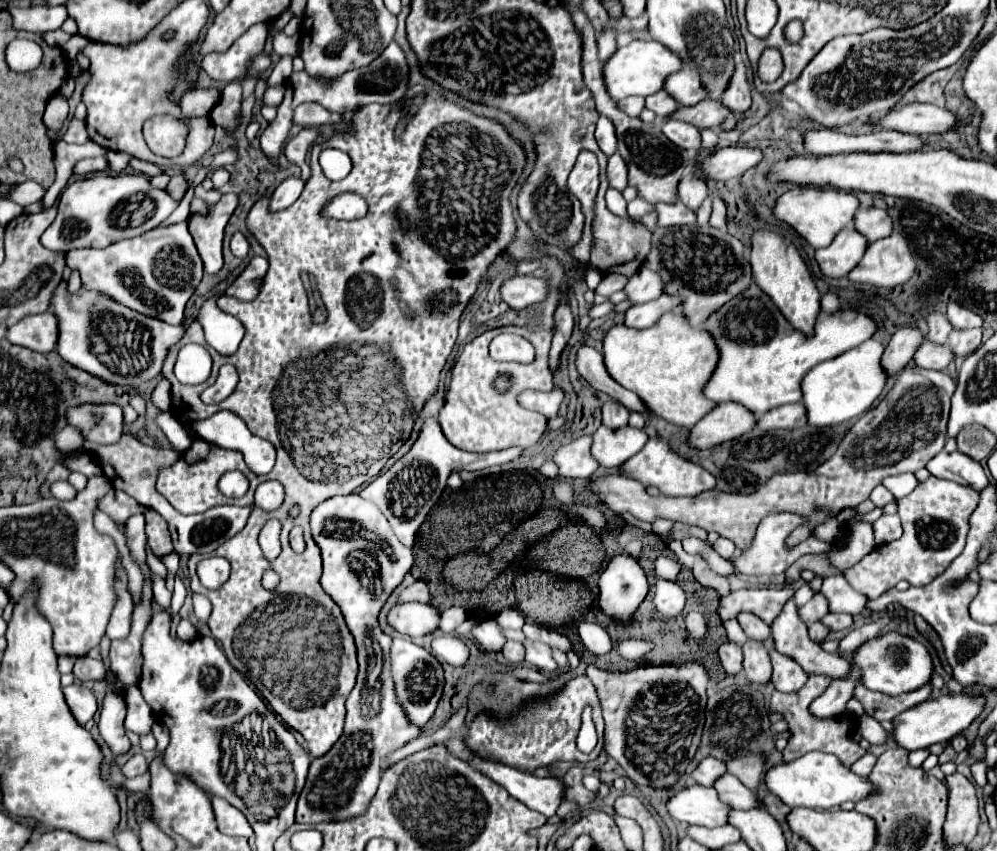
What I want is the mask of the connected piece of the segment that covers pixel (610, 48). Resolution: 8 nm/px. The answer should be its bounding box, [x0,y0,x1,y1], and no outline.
[597,27,617,61]

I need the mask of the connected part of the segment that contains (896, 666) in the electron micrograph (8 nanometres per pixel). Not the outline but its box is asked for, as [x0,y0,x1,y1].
[851,631,933,695]

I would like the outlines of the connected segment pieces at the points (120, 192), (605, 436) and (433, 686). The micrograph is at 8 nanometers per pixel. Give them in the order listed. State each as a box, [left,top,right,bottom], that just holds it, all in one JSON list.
[[41,173,179,253],[591,427,647,469],[391,637,445,727]]

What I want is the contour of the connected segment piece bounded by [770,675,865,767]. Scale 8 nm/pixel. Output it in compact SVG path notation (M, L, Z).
M811 675L807 685L797 691L797 693L779 693L773 691L773 697L770 701L770 712L779 712L783 715L784 721L789 723L789 731L791 731L791 739L785 749L783 749L783 761L793 761L809 751L823 751L823 753L831 753L835 755L845 767L851 767L859 757L865 755L865 749L859 747L859 743L851 741L851 733L855 729L857 719L851 715L841 715L837 719L817 719L809 713L809 705L813 699L817 699L827 685L831 683L829 677L823 675Z

